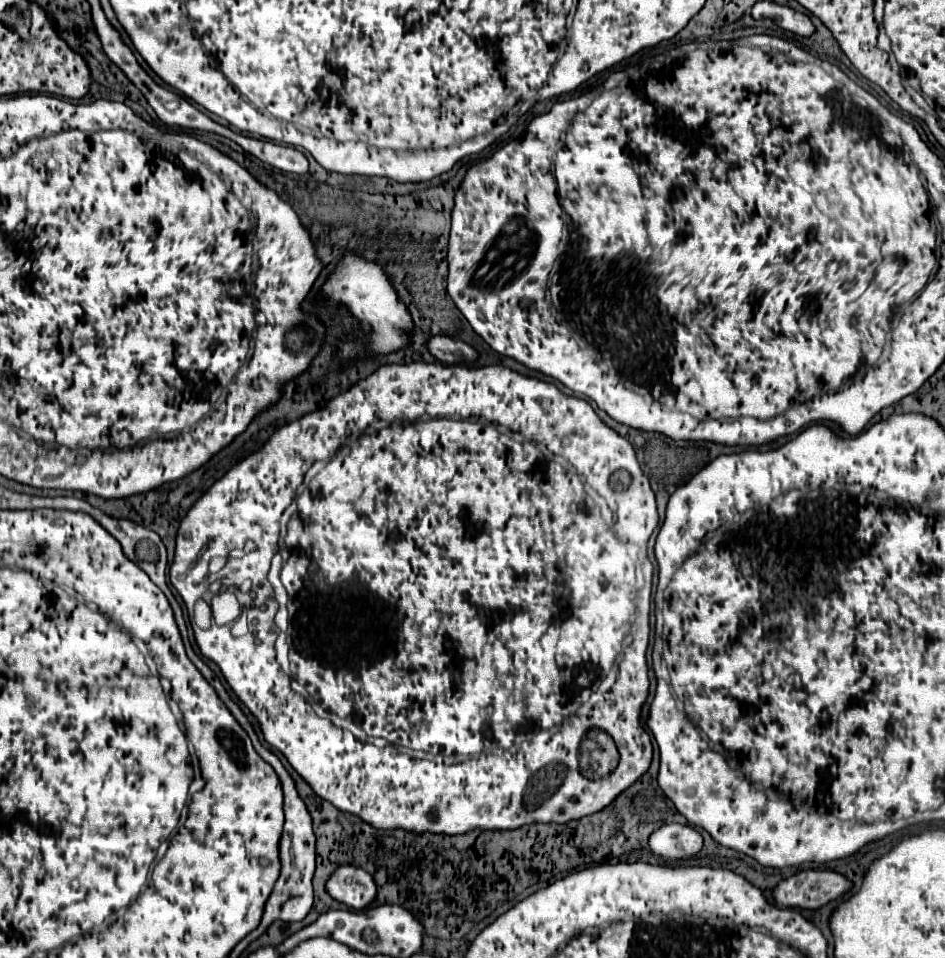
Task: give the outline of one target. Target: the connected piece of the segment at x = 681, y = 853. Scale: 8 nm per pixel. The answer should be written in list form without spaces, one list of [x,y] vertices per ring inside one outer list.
[[[671,823],[649,837],[649,847],[657,857],[681,859],[697,855],[703,847],[703,837],[689,825]]]

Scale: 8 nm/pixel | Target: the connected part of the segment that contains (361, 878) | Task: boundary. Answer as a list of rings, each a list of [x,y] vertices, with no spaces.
[[[339,867],[327,881],[327,891],[339,903],[351,909],[365,909],[377,899],[377,885],[373,877],[359,867]]]

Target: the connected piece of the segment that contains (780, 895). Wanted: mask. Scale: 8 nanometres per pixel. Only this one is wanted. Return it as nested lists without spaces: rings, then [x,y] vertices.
[[[801,871],[789,879],[783,879],[775,889],[775,899],[785,907],[819,909],[829,901],[849,893],[853,883],[835,871]]]

